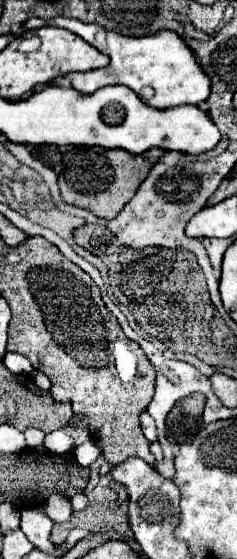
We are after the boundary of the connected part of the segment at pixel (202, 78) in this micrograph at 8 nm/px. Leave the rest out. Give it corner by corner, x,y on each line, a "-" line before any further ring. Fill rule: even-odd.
52,18
46,22
48,26
58,26
64,30
74,32
76,36
84,38
88,44
98,48
100,52
110,56
110,64
100,70
88,70
88,72
72,72
68,74
72,88
76,88
82,94
92,94
102,86
112,86
112,84
124,84
132,88
142,102
146,102
152,108
174,108
182,104
200,104
208,100
210,96
210,78
198,64
194,52
184,44
184,40
170,32
156,32
152,36
140,36
140,38
130,38
122,36
118,32
106,30
100,24
84,24
74,18

